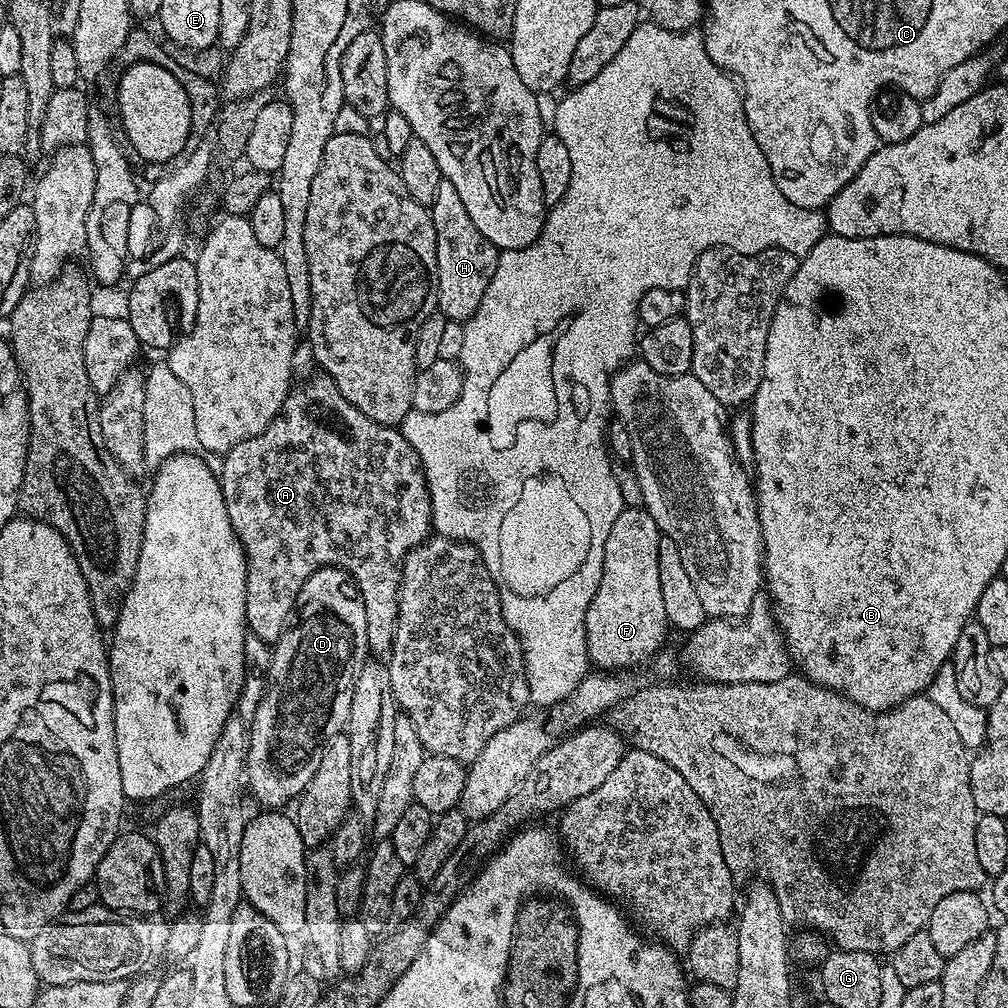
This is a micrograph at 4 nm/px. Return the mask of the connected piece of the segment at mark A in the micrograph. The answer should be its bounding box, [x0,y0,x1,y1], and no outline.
[218,374,433,658]

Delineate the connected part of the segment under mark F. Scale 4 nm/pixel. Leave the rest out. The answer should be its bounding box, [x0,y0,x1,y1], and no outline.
[586,507,670,670]

